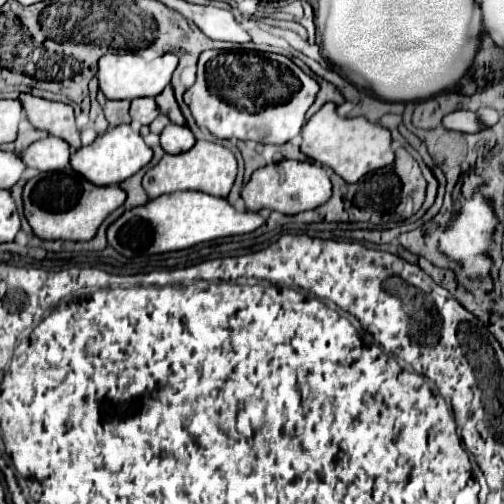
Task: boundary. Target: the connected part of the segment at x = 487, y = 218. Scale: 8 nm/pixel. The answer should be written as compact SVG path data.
M476 192L460 210L458 216L452 218L446 236L440 240L440 250L452 258L456 258L470 274L474 276L482 276L490 270L492 262L486 256L486 250L492 244L492 232L494 232L494 224L496 224L496 216L494 216L494 208L492 204L484 198L482 192Z

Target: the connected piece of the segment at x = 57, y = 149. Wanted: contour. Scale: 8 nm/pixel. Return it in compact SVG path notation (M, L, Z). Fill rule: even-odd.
M48 136L28 146L20 156L28 168L36 168L40 172L56 172L70 164L70 154L70 146L64 140Z

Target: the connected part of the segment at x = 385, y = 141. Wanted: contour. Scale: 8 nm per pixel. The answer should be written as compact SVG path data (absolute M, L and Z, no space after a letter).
M328 102L322 106L320 112L316 112L302 128L302 146L300 150L310 156L312 160L320 162L326 168L332 168L338 176L342 176L346 182L354 184L364 174L384 168L386 164L394 162L394 150L392 150L392 138L390 132L380 126L378 122L370 122L364 116L360 118L342 118L336 114L336 104Z

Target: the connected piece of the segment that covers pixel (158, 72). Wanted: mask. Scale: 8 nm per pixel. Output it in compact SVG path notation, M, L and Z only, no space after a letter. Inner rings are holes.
M106 54L98 60L98 80L100 80L100 90L106 94L110 100L134 100L142 96L158 96L172 80L172 74L178 66L178 56L174 54L164 54L156 60L144 60L138 54Z

